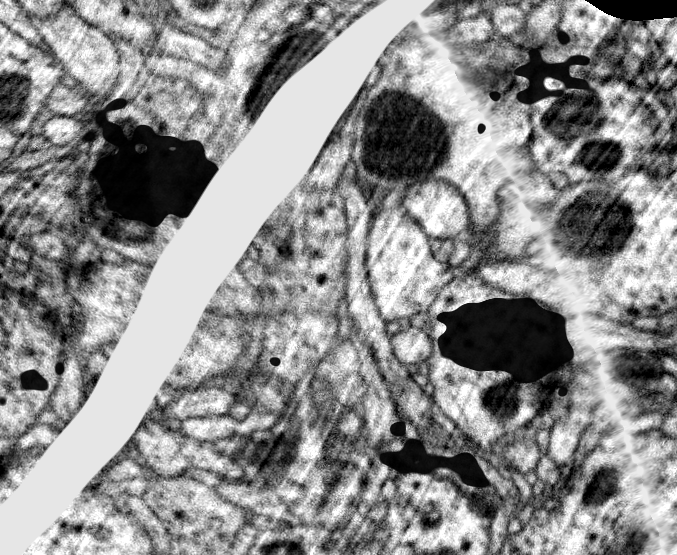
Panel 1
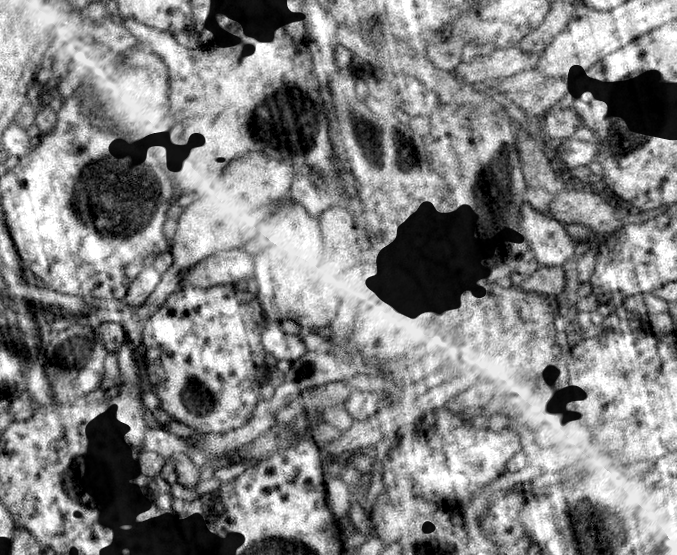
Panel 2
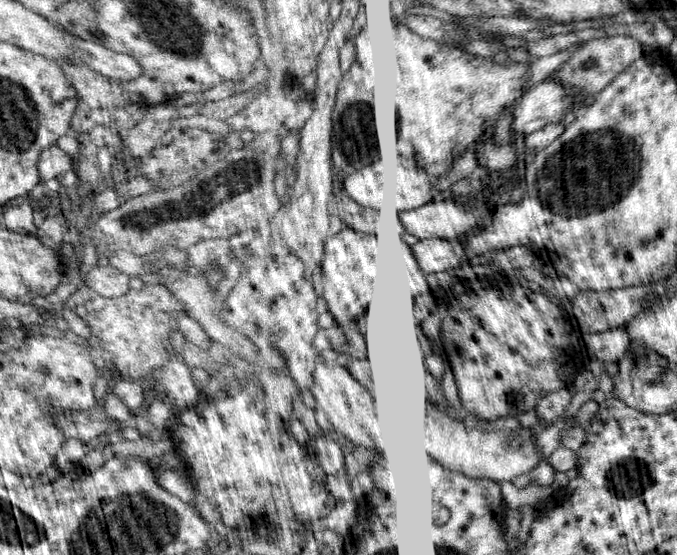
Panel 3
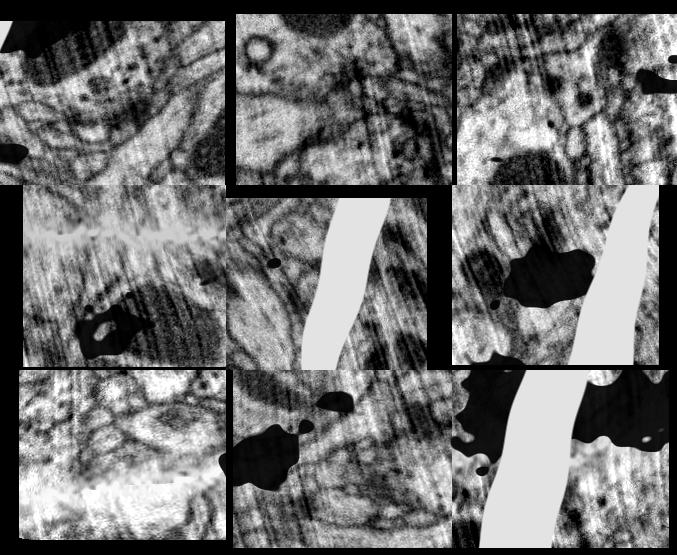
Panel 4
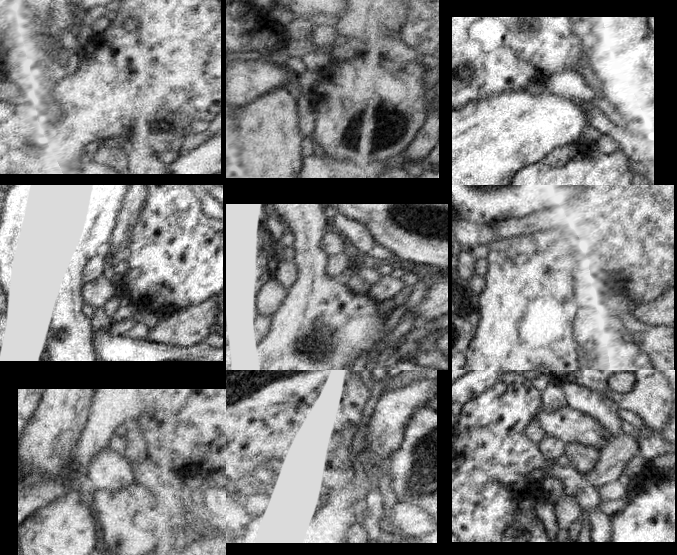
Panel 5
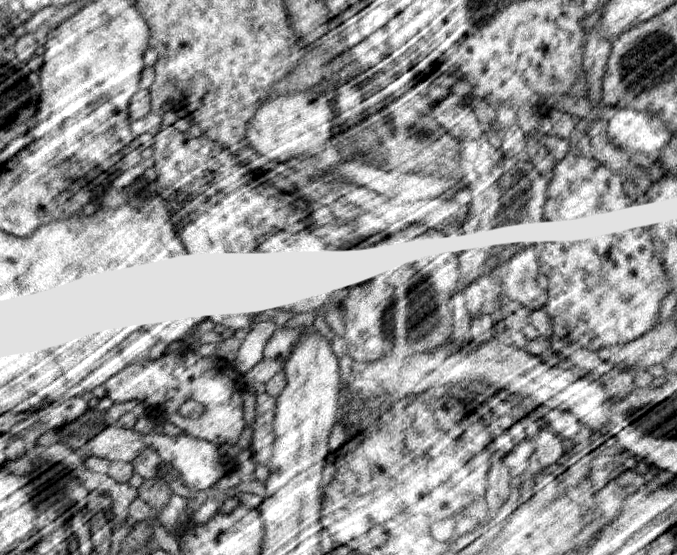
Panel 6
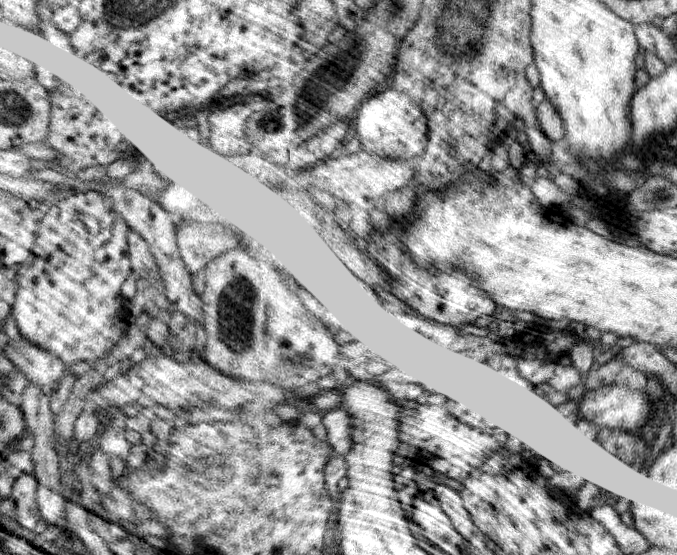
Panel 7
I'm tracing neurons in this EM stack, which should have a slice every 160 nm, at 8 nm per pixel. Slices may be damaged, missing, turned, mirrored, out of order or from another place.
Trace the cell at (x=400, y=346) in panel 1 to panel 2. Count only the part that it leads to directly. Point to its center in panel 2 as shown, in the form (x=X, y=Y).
(x=287, y=347)

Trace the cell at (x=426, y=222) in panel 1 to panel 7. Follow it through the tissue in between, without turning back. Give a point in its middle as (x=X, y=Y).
(x=390, y=125)

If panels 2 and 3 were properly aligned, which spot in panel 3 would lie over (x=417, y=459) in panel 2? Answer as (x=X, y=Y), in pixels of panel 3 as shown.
(x=269, y=459)

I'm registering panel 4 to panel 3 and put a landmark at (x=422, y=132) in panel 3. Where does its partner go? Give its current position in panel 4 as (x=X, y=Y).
(x=675, y=131)

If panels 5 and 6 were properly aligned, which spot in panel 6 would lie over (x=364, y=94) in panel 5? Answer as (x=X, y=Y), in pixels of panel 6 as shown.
(x=394, y=293)

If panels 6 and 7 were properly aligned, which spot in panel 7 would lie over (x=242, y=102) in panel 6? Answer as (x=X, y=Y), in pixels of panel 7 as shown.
(x=442, y=118)

